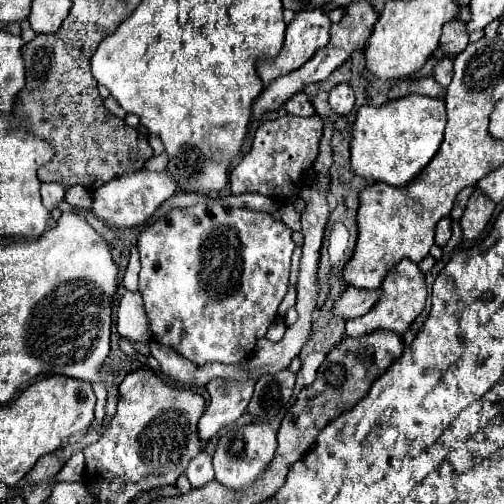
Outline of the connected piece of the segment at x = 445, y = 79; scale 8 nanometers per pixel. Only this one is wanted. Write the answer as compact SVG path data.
M448 57L440 59L440 61L434 65L434 79L436 79L436 83L438 83L442 89L448 87L448 83L450 83L450 79L452 79L452 61L450 61Z

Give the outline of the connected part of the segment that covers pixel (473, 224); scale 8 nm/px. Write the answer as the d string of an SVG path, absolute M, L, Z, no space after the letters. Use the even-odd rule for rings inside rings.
M476 189L472 193L472 197L468 199L466 203L466 209L464 209L464 215L460 219L460 227L462 227L462 235L464 239L476 239L480 237L480 233L484 231L484 227L488 225L490 217L492 217L492 211L494 211L494 203Z

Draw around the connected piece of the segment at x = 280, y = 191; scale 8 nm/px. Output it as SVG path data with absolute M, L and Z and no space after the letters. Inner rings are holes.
M284 115L272 121L264 121L254 135L252 149L230 173L232 193L234 195L260 193L266 197L286 197L286 199L298 197L300 179L304 187L304 169L308 171L320 153L322 125L324 121L318 115L312 117Z

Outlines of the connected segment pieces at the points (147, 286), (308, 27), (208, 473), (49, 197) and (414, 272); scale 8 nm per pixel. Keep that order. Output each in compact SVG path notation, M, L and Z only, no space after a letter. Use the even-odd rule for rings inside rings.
M220 201L172 209L138 237L142 261L138 291L144 299L148 331L160 345L172 347L196 365L212 361L240 363L254 351L256 341L266 335L276 319L278 305L288 289L294 247L292 231L270 213L248 207L226 207Z
M304 9L304 11L296 13L296 17L286 27L286 41L284 41L284 47L278 53L278 57L272 59L272 61L260 61L258 63L258 75L260 75L262 83L270 85L276 77L288 75L288 73L296 71L298 67L302 67L308 59L314 57L314 53L318 49L322 49L322 47L328 45L328 41L330 41L328 31L330 31L330 19L320 9Z
M200 451L194 459L190 459L186 477L190 479L192 487L202 487L204 483L214 479L214 467L212 467L212 457L206 451Z
M42 183L40 193L42 193L42 203L44 203L44 207L52 211L52 209L64 199L66 189L62 187L62 183Z
M402 259L386 275L386 279L382 283L382 295L378 299L378 305L374 305L366 315L346 321L346 335L348 337L362 337L362 335L368 335L368 333L372 333L376 329L386 329L386 331L404 335L408 331L408 327L412 325L412 321L424 309L424 303L426 303L426 281L424 281L424 273L418 269L418 265L414 261Z

